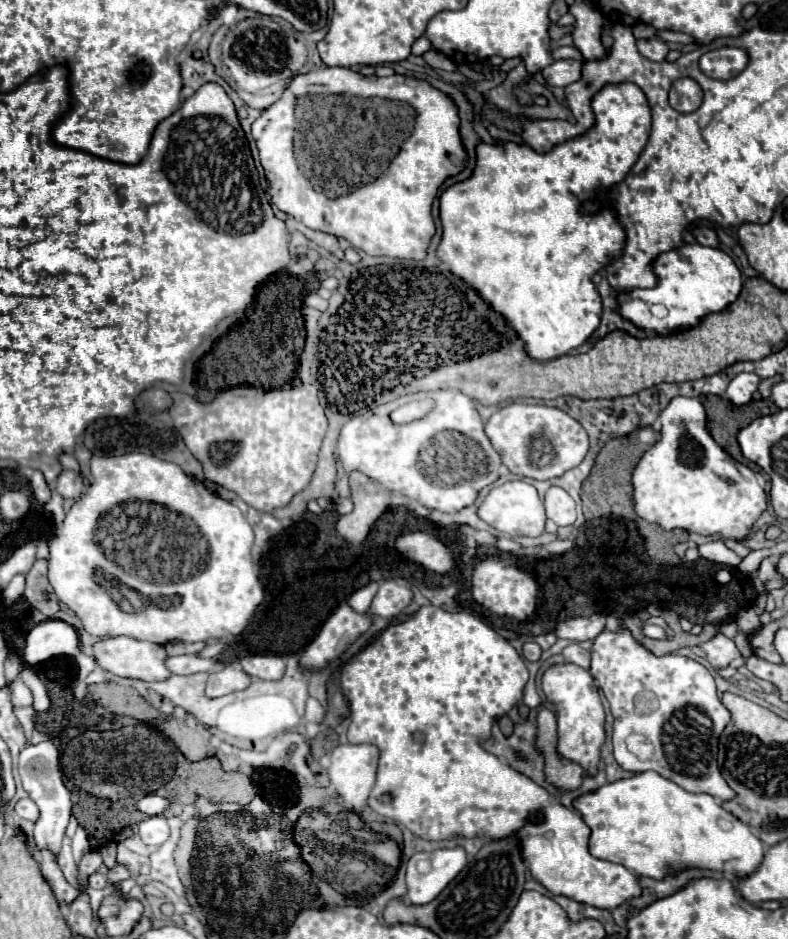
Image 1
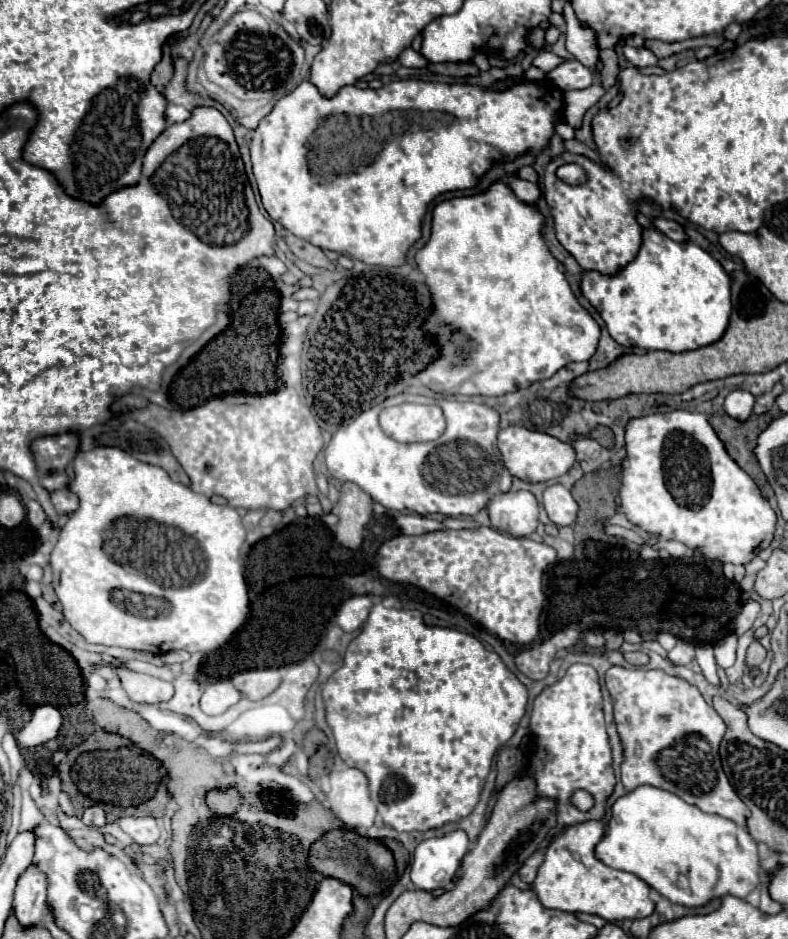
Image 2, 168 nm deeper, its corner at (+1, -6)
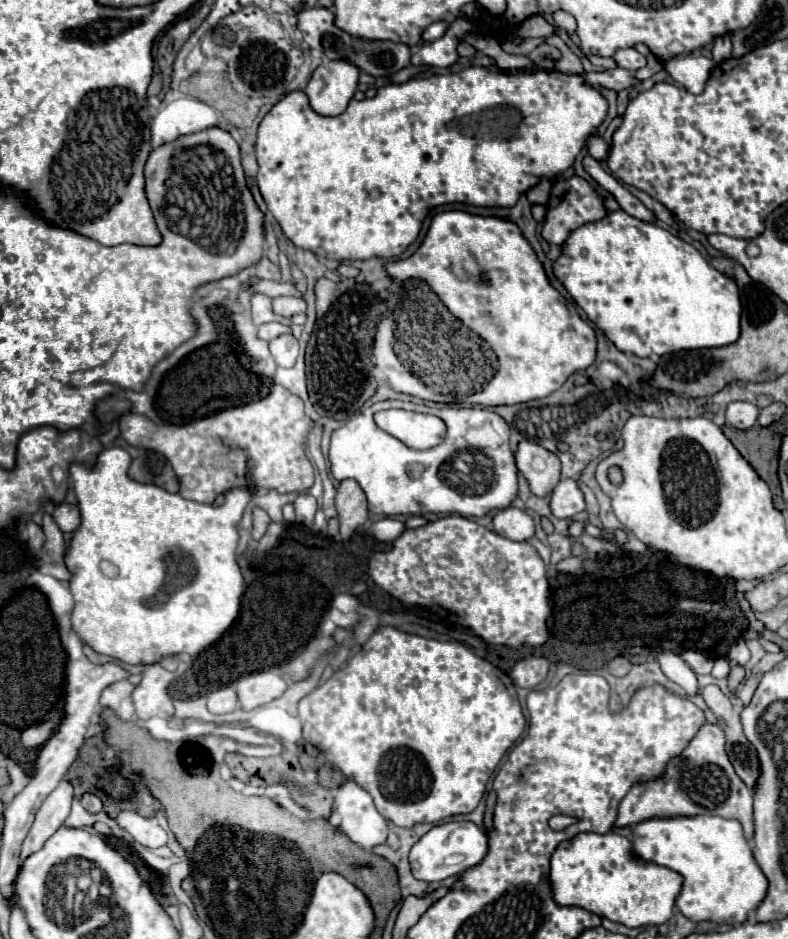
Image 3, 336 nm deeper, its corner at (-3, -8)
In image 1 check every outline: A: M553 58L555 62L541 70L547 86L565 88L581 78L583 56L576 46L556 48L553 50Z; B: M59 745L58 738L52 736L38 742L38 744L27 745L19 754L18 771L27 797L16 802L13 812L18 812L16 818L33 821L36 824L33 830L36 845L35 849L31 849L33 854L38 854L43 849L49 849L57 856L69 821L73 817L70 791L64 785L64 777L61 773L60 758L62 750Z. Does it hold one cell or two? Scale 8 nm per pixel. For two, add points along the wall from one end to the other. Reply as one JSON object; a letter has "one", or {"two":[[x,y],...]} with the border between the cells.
{"A":{"two":[[555,60],[568,58],[582,61]]},"B":{"two":[[27,797],[34,802],[38,809],[38,817],[35,822]]}}

